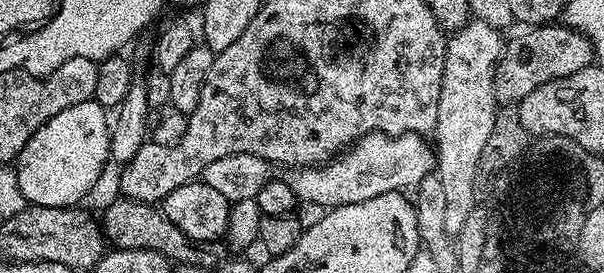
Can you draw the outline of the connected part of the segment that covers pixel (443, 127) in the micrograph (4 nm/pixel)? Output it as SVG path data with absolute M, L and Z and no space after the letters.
M471 20L461 30L452 31L445 44L443 80L439 88L439 112L437 113L437 150L435 146L435 171L442 178L447 208L444 210L446 232L456 236L467 216L475 213L478 205L475 194L475 178L479 168L483 146L497 119L499 95L497 71L507 45L502 31Z

